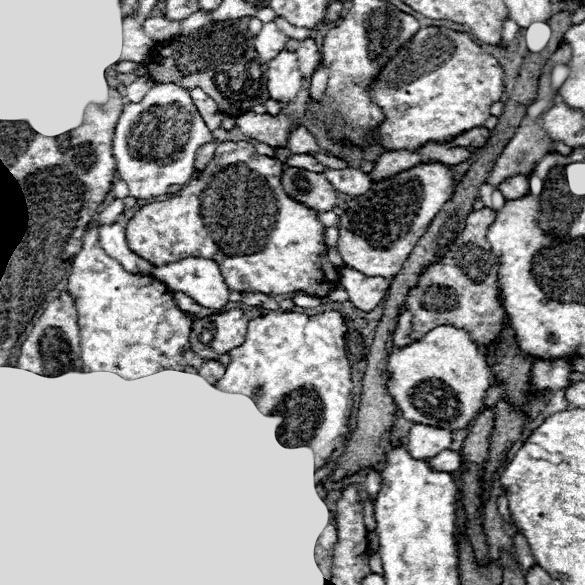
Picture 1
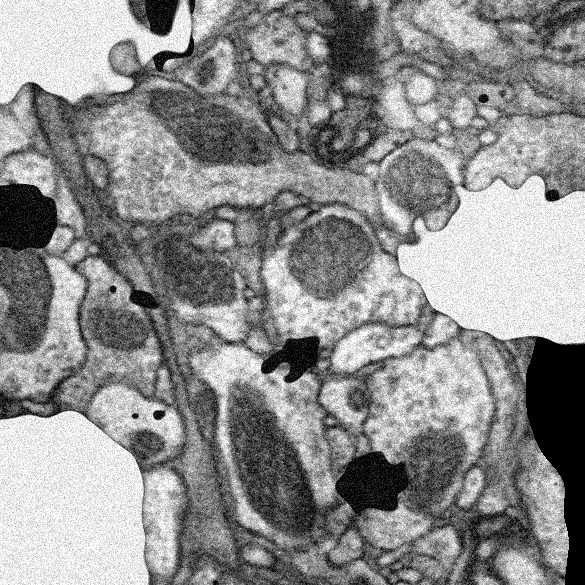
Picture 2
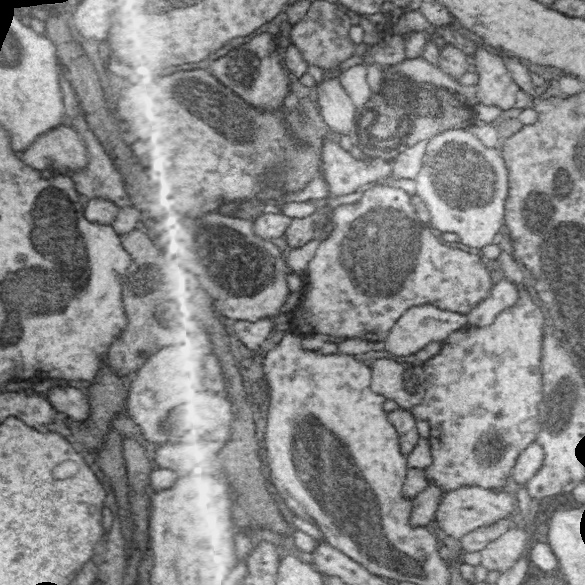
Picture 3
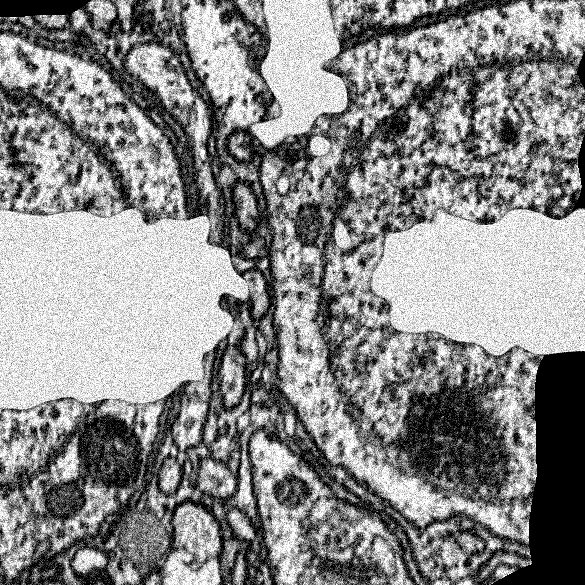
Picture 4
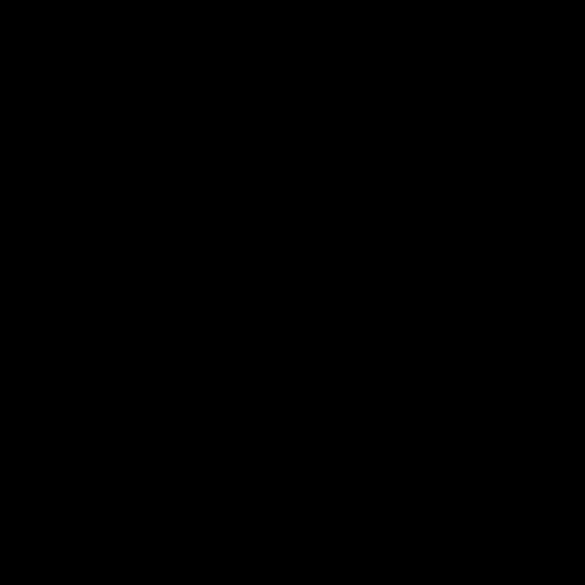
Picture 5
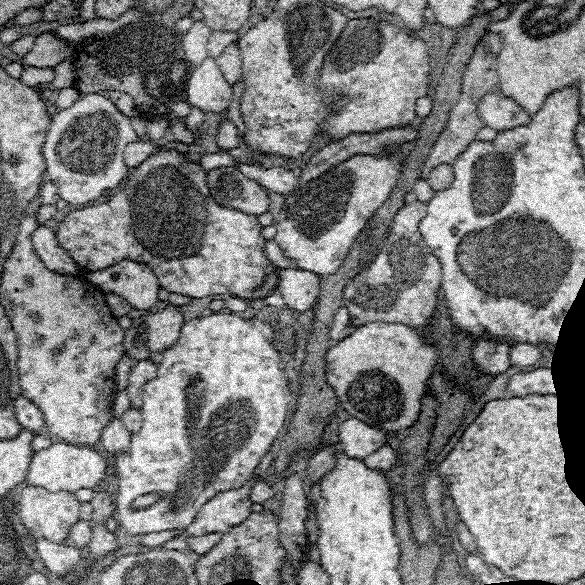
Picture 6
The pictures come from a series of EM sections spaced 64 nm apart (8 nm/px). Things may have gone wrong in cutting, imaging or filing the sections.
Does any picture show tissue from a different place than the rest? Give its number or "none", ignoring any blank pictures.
4

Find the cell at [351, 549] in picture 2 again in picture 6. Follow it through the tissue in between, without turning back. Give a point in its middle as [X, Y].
[116, 438]

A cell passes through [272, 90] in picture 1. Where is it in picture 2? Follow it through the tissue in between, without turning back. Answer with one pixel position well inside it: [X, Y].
[289, 87]

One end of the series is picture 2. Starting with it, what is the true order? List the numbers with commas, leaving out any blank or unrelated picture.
2, 3, 1, 6

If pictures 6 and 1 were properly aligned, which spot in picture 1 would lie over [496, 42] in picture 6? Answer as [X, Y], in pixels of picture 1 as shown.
[570, 50]

